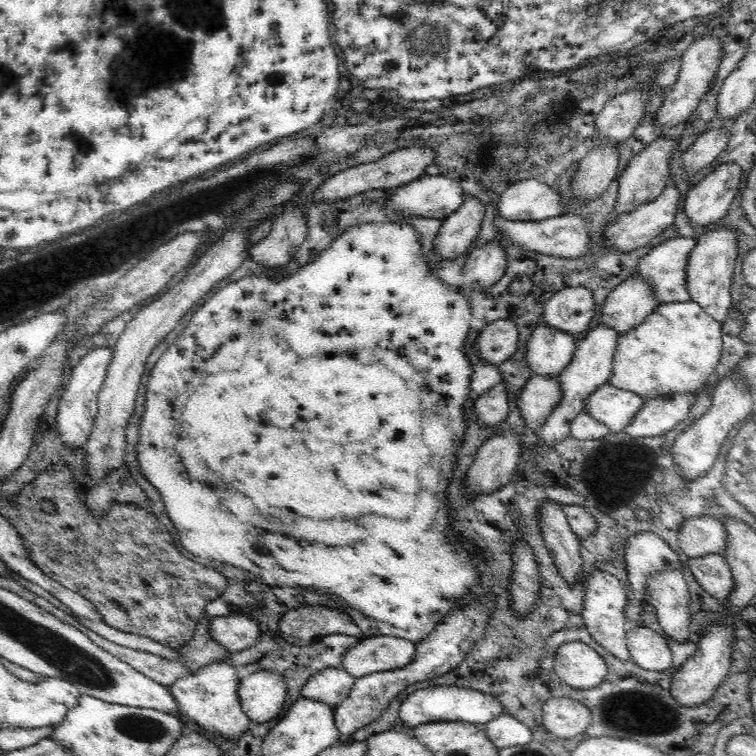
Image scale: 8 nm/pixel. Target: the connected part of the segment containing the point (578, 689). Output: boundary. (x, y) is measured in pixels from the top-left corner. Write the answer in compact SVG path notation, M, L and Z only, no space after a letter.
M570 640L558 648L554 670L574 693L583 693L605 680L608 667L604 655L596 647L584 641Z

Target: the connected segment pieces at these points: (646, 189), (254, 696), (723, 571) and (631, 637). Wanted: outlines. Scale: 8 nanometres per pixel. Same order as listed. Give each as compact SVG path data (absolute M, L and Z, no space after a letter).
M660 137L653 143L650 143L639 155L631 158L626 168L624 168L624 172L617 178L618 188L614 200L614 208L612 208L610 213L614 214L615 217L628 214L636 210L638 206L652 202L660 196L660 193L669 186L667 162L668 158L670 158L670 152L674 148L676 148L674 139Z
M268 670L246 675L238 687L243 711L253 724L274 718L284 706L287 694L284 675Z
M722 554L691 558L687 560L687 563L698 585L712 598L724 601L724 598L732 592L734 588L732 573Z
M645 625L628 627L627 649L640 668L660 672L672 664L672 651L666 639Z

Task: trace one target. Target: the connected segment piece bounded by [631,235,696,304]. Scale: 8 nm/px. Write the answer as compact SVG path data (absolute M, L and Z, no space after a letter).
M692 235L665 240L646 252L638 260L638 266L631 274L640 277L644 283L648 283L652 287L652 293L658 304L690 301L688 291L686 291L686 260L695 244L696 240L692 239Z

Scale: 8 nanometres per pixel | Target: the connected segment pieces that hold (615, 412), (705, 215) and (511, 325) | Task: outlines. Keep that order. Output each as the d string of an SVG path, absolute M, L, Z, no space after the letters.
M608 382L596 388L584 402L584 412L606 425L612 433L622 433L639 412L645 401L636 394L614 387Z
M721 164L692 186L684 199L684 219L691 230L709 227L726 216L728 208L742 187L740 167Z
M498 319L486 324L479 330L472 346L478 359L486 364L502 364L508 360L518 348L518 331L516 323L510 320Z

